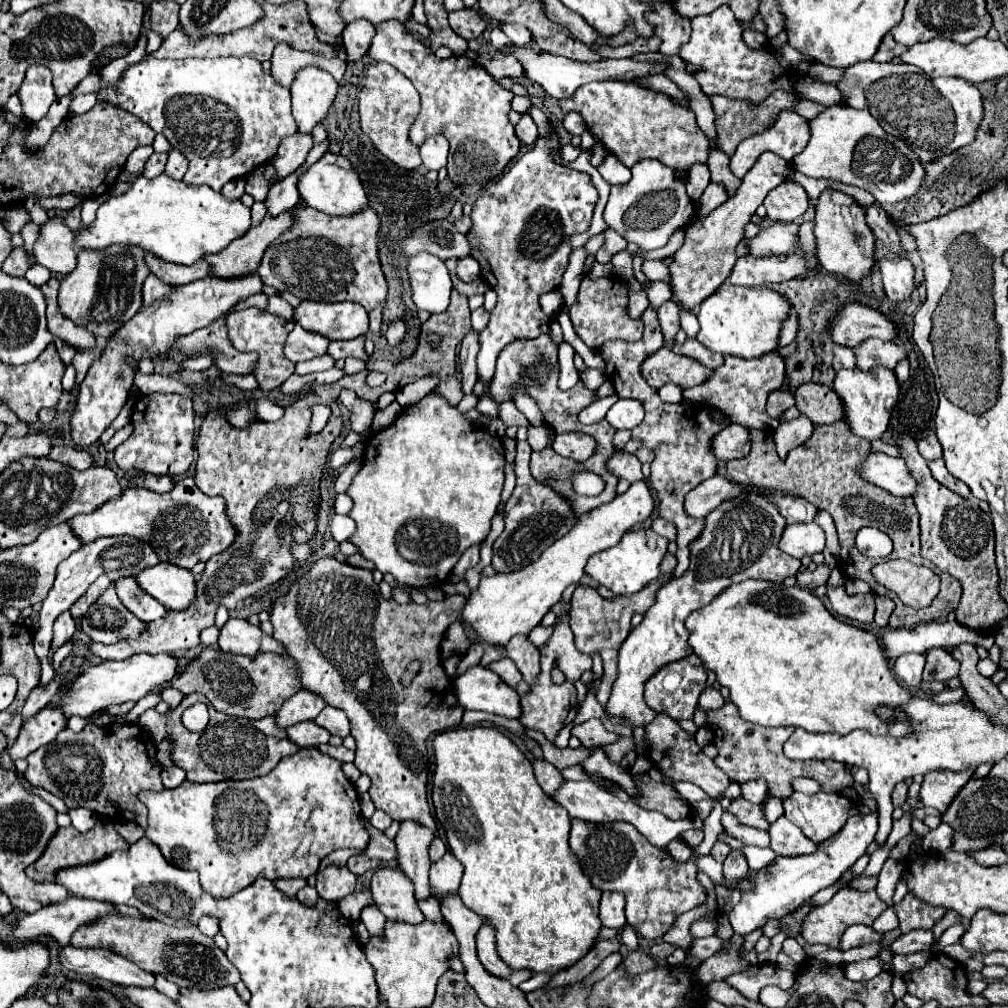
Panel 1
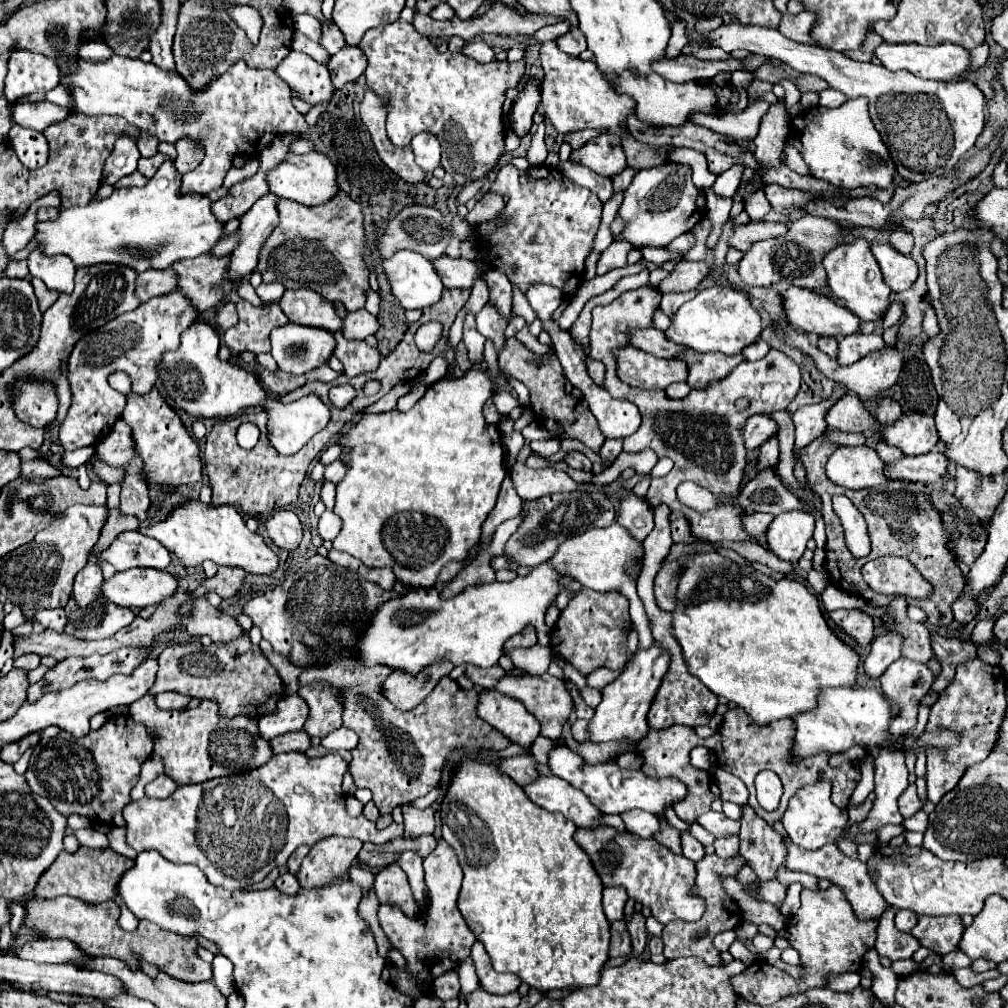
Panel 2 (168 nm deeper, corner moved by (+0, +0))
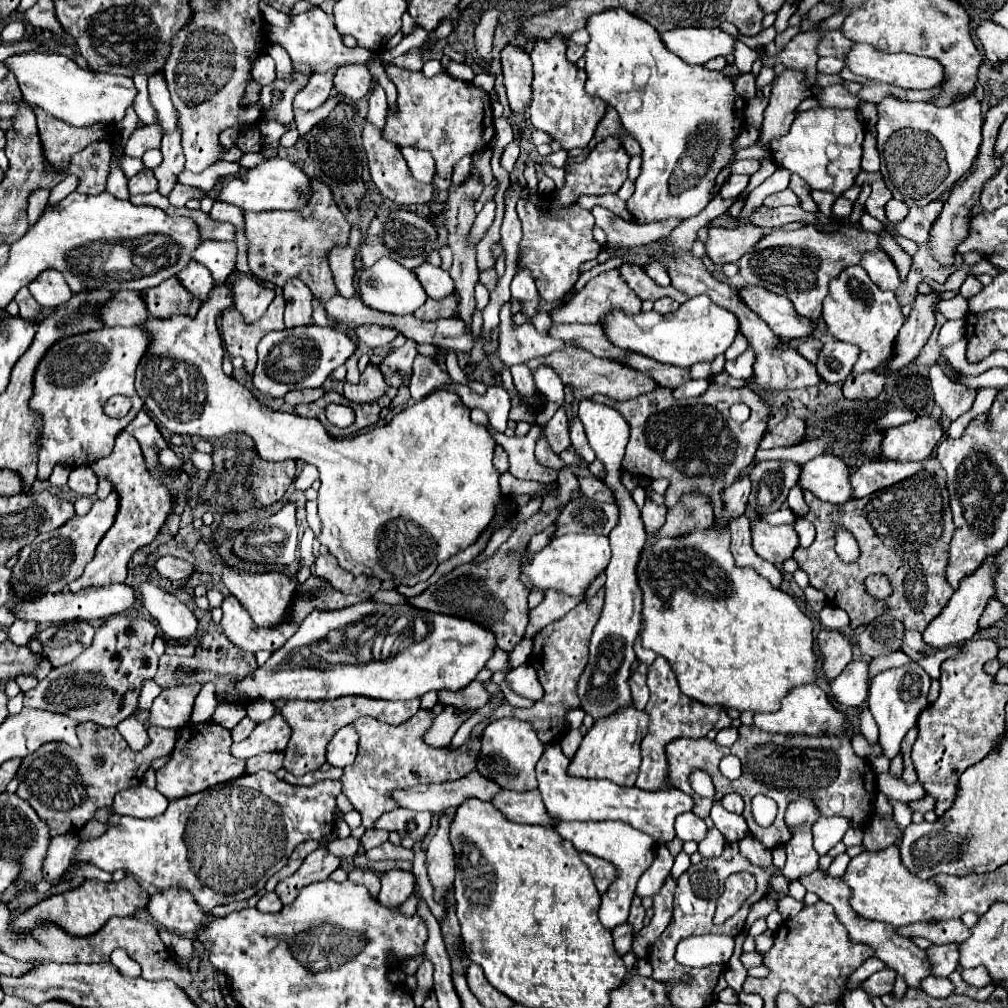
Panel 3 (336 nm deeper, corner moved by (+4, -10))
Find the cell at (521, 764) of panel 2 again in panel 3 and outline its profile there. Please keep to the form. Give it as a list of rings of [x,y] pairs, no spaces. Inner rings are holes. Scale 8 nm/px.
[[[471,771],[469,775],[449,781],[449,783],[439,783],[439,785],[415,785],[403,791],[391,791],[389,797],[405,809],[411,811],[447,811],[447,809],[457,809],[465,799],[477,797],[483,801],[489,801],[491,795],[501,791],[491,783],[489,779],[483,779],[477,771]]]

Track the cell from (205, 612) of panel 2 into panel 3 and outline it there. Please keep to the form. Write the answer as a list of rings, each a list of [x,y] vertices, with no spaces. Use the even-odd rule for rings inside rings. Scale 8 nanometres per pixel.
[[[141,583],[139,587],[139,603],[149,611],[149,615],[159,623],[163,633],[177,641],[183,637],[191,637],[197,627],[195,615],[171,593],[159,589],[155,583]]]

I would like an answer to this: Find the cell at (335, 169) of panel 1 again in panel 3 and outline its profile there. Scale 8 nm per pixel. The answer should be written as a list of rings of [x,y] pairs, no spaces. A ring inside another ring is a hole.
[[[273,157],[247,169],[241,177],[223,183],[215,201],[231,203],[243,211],[275,211],[275,209],[301,207],[303,203],[307,203],[311,195],[309,181],[311,179],[295,163],[291,163],[289,159]]]

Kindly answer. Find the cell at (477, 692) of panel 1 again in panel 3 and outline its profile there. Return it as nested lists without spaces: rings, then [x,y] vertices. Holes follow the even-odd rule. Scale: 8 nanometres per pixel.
[[[499,719],[499,721],[491,723],[487,727],[487,731],[483,733],[479,761],[477,761],[475,769],[481,775],[487,775],[487,779],[497,783],[501,789],[511,789],[511,791],[519,791],[519,793],[533,791],[533,789],[537,789],[535,766],[543,753],[545,753],[545,745],[537,737],[537,731],[533,729],[531,723],[519,721],[519,719]],[[493,729],[497,729],[497,737],[485,737],[485,735],[495,735]]]

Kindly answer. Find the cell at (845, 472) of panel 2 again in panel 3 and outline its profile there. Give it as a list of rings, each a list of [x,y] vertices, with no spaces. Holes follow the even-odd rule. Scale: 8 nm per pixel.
[[[819,455],[803,465],[797,485],[801,491],[811,491],[821,501],[839,505],[851,499],[849,475],[849,465],[843,459]]]

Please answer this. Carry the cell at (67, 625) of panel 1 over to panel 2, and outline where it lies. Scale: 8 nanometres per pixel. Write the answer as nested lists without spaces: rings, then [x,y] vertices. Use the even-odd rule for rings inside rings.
[[[41,609],[35,615],[35,621],[39,621],[41,625],[47,625],[51,631],[61,633],[67,625],[67,615],[65,615],[65,609]]]

